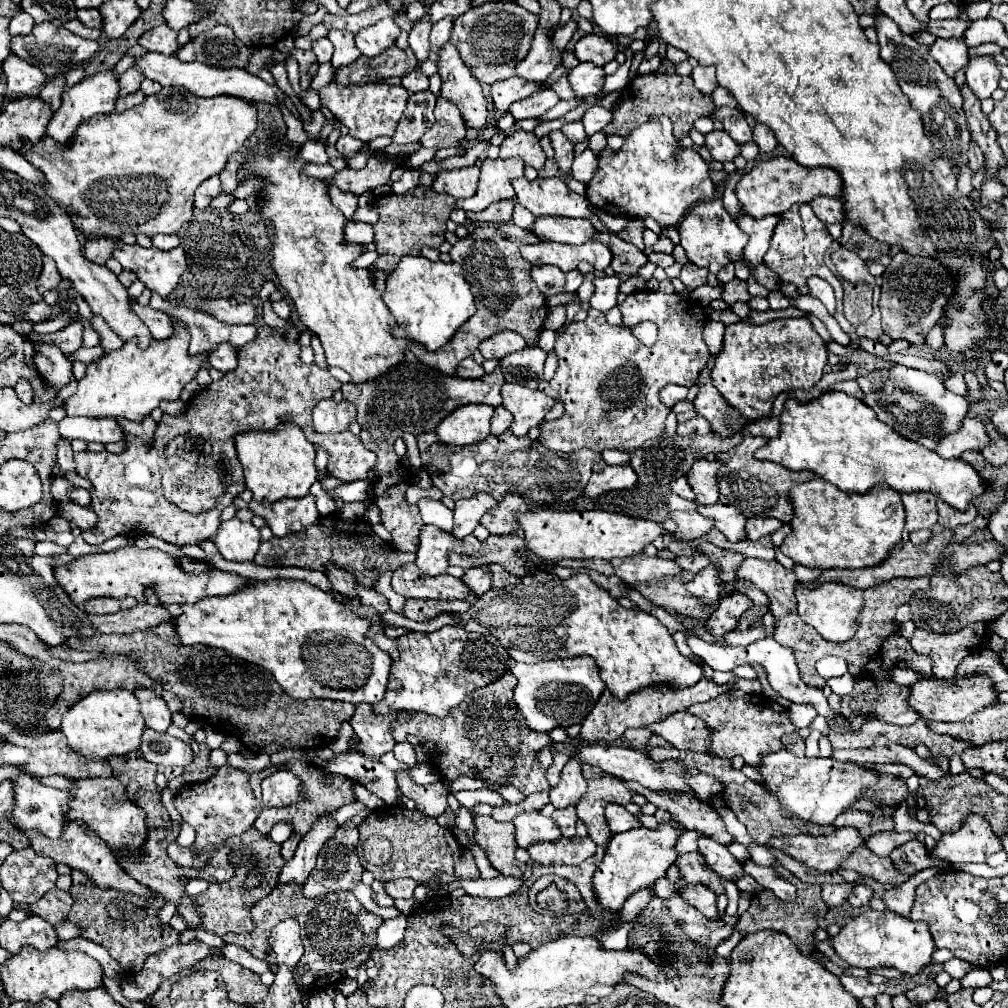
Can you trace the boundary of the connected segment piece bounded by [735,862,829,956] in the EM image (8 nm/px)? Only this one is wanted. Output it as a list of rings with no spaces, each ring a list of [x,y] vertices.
[[[779,862],[773,864],[773,870],[775,870],[781,878],[785,878],[785,880],[789,880],[789,882],[793,882],[793,884],[797,886],[797,898],[795,898],[793,902],[783,902],[783,900],[777,900],[771,890],[757,892],[757,894],[751,896],[751,906],[749,906],[749,910],[737,920],[735,928],[737,928],[743,936],[753,934],[753,932],[761,932],[761,930],[783,932],[783,934],[787,934],[787,936],[793,940],[793,944],[795,944],[803,954],[811,956],[813,950],[815,950],[815,942],[813,942],[813,934],[811,934],[811,932],[817,928],[815,912],[819,912],[821,916],[825,916],[827,910],[829,910],[829,906],[821,900],[821,886],[819,886],[819,884],[807,884],[807,882],[797,880],[797,878],[795,878],[791,872],[787,872],[787,868],[781,866]]]

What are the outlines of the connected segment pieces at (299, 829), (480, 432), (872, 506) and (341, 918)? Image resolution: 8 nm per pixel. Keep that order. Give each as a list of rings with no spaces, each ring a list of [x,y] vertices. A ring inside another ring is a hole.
[[[295,770],[295,774],[297,774],[301,780],[305,780],[307,800],[305,800],[305,802],[291,804],[289,808],[269,808],[269,810],[263,810],[263,812],[257,816],[257,820],[255,820],[255,826],[257,826],[257,830],[259,830],[263,836],[267,836],[269,830],[271,830],[271,826],[273,826],[275,822],[279,822],[279,820],[289,820],[289,822],[293,822],[295,832],[303,836],[303,834],[317,822],[319,816],[329,814],[329,812],[333,812],[333,810],[337,810],[337,808],[341,808],[341,806],[345,806],[345,804],[357,802],[355,790],[353,790],[353,782],[351,782],[349,778],[345,778],[345,776],[333,776],[333,774],[325,774],[325,772],[319,772],[319,770],[301,770],[301,772]]]
[[[487,404],[461,406],[437,426],[437,438],[443,444],[455,444],[455,446],[483,442],[491,434],[489,432],[491,416],[493,408]]]
[[[813,478],[809,482],[797,484],[789,492],[789,498],[793,500],[795,508],[795,516],[791,520],[793,532],[783,540],[779,550],[797,564],[809,568],[869,568],[881,564],[881,560],[889,558],[891,550],[897,544],[901,544],[905,510],[901,508],[901,494],[889,488],[887,484],[879,484],[871,488],[867,494],[857,494],[857,492],[843,492],[821,478]]]
[[[283,884],[275,886],[269,896],[265,896],[251,908],[251,920],[255,924],[251,932],[225,934],[223,940],[249,950],[257,958],[263,958],[276,974],[278,966],[268,940],[273,926],[285,918],[297,918],[301,922],[301,928],[305,930],[305,956],[295,968],[295,982],[307,992],[335,984],[345,976],[347,968],[357,968],[363,960],[367,960],[371,954],[371,950],[367,948],[375,946],[377,928],[383,924],[383,918],[365,910],[351,892],[337,892],[325,898],[309,900],[295,884]]]

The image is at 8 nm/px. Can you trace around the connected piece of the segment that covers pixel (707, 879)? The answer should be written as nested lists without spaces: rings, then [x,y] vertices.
[[[697,852],[685,854],[685,856],[677,858],[675,864],[681,868],[683,880],[689,880],[691,884],[705,884],[705,886],[709,886],[717,894],[725,892],[725,888],[721,886],[719,878],[711,870],[705,868],[705,860],[703,860],[701,854],[697,854]]]

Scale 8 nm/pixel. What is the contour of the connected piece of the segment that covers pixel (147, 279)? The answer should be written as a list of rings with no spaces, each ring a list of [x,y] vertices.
[[[119,240],[113,258],[119,260],[123,268],[133,270],[151,292],[157,292],[163,298],[177,288],[179,278],[187,268],[181,246],[163,252],[157,248],[141,248],[137,244],[129,246]]]

